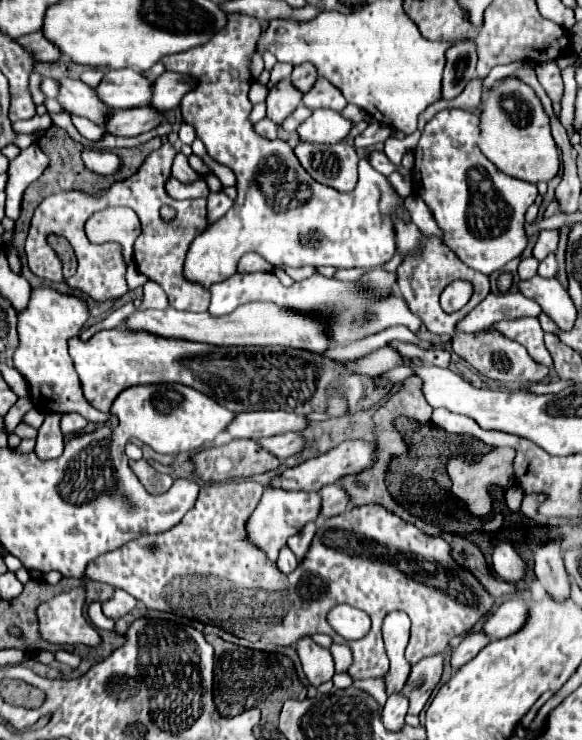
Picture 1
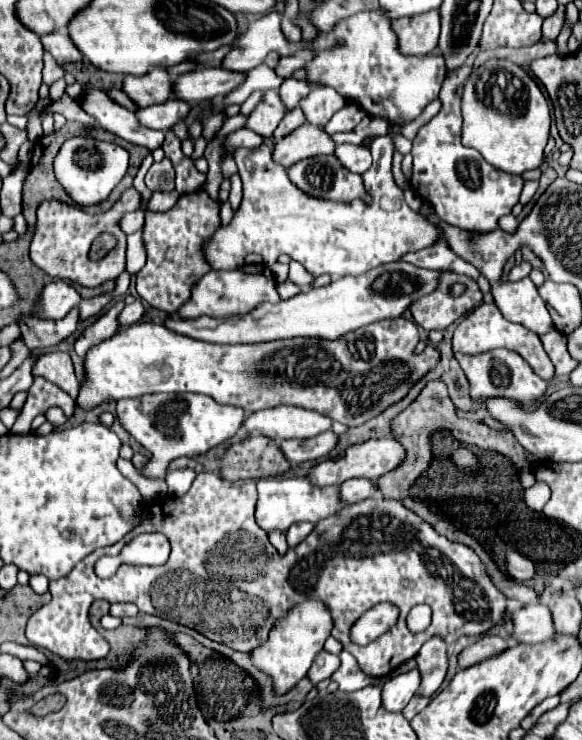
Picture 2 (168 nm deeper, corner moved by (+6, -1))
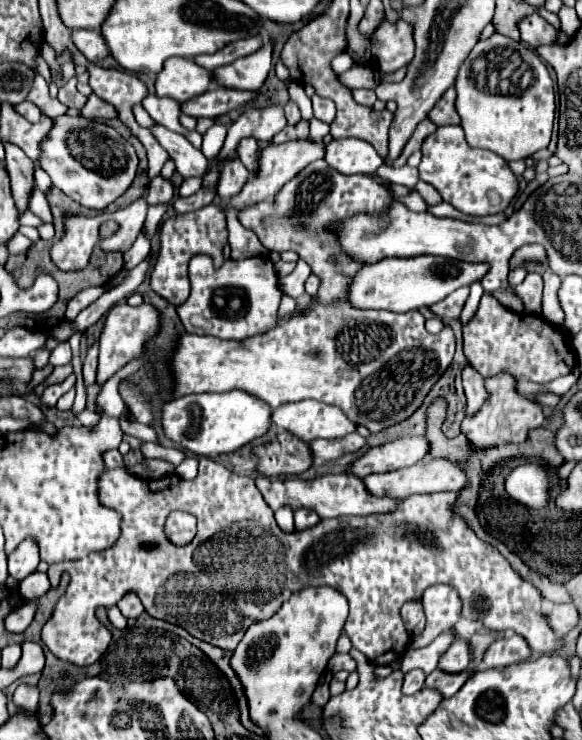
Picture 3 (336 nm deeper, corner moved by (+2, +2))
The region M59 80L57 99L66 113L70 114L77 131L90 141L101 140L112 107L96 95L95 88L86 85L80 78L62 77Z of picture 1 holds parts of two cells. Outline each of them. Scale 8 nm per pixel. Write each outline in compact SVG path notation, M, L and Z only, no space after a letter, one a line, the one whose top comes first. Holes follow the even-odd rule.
M62 77L59 80L57 99L66 113L80 115L104 127L111 116L112 107L96 95L95 88L86 85L80 78Z
M70 114L72 123L77 127L77 131L90 141L99 141L105 133L104 127L100 127L96 123L93 123L90 119L80 117L80 115Z

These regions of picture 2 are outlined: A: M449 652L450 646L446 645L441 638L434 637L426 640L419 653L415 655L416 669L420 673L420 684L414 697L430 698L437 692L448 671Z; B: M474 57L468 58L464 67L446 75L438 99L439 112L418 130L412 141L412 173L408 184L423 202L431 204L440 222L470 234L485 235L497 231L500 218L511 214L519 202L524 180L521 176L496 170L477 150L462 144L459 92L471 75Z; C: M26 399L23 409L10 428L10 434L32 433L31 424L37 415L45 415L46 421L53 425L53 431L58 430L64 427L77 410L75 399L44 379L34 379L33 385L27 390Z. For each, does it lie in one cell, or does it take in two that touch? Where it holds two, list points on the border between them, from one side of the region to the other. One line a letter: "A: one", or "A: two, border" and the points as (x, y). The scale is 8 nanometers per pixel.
A: one
B: one
C: two, border (45, 414), (52, 405), (56, 405), (62, 410), (67, 419)

